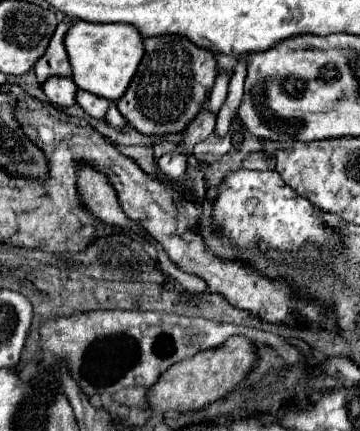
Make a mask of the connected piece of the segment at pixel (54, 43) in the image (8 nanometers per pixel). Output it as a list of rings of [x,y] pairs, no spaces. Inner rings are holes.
[[[61,21],[61,23],[57,25],[57,29],[55,29],[51,41],[49,41],[49,47],[47,47],[45,55],[37,61],[35,73],[37,73],[39,83],[45,81],[45,77],[51,77],[53,73],[63,75],[63,77],[71,75],[69,55],[67,55],[67,51],[65,51],[65,43],[63,43],[63,39],[65,39],[65,35],[67,35],[67,31],[69,31],[69,25],[71,25],[71,21]]]

